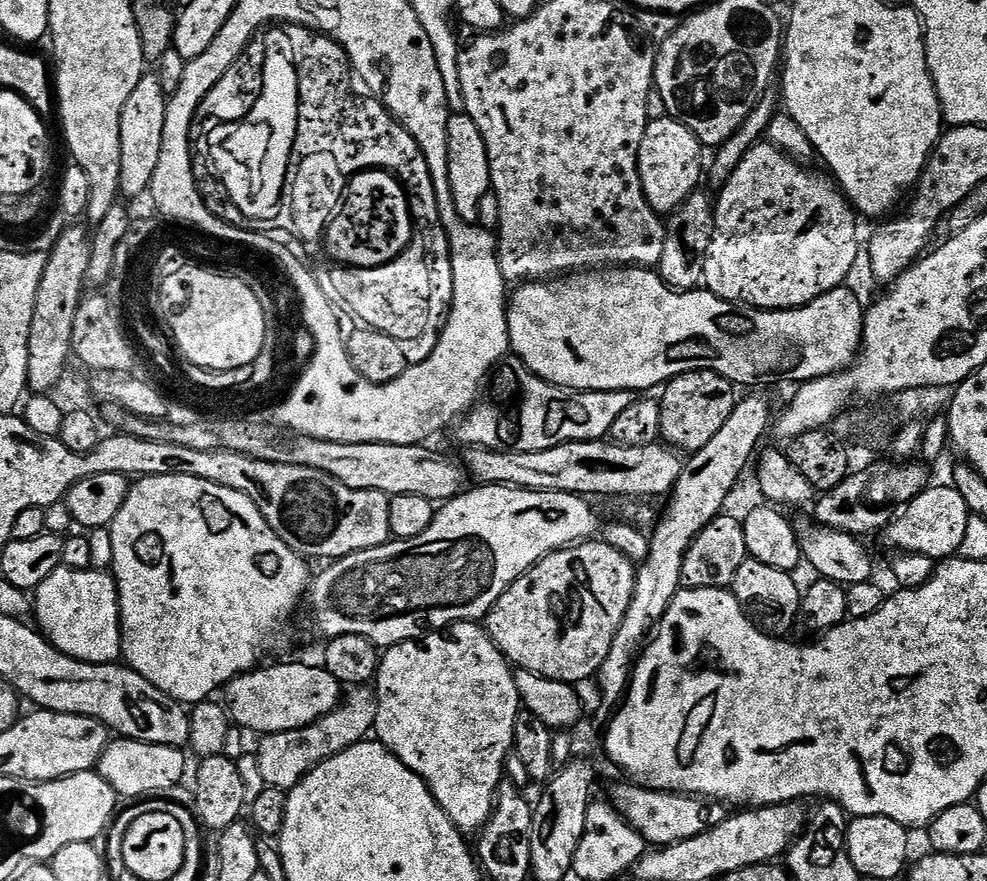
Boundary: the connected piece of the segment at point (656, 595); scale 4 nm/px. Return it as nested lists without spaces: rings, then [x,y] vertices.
[[[748,396],[745,400],[744,397],[737,399],[734,414],[726,418],[722,430],[718,430],[718,434],[714,434],[714,438],[710,438],[710,442],[702,446],[702,450],[687,457],[682,474],[667,497],[668,505],[664,508],[664,517],[657,522],[656,529],[650,532],[648,557],[639,565],[626,618],[622,618],[622,626],[618,626],[618,634],[614,634],[610,654],[606,654],[606,662],[602,662],[594,677],[596,689],[592,692],[592,700],[600,704],[601,710],[608,712],[607,714],[615,713],[623,701],[628,690],[630,669],[644,651],[645,644],[666,614],[670,602],[676,593],[681,591],[682,562],[686,550],[690,550],[694,538],[698,538],[702,529],[715,516],[725,511],[724,503],[727,502],[728,495],[735,490],[740,475],[748,468],[748,463],[750,468],[757,455],[756,447],[759,446],[760,439],[770,432],[773,420],[774,412],[772,416],[767,402],[762,397]]]

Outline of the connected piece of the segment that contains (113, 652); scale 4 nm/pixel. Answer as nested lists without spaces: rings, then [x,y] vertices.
[[[91,567],[55,568],[50,578],[46,578],[46,582],[42,582],[34,589],[34,616],[35,612],[37,620],[35,623],[44,639],[52,643],[52,647],[62,654],[81,660],[83,664],[114,664],[121,659],[120,599],[116,593],[116,581],[107,571],[93,570]]]

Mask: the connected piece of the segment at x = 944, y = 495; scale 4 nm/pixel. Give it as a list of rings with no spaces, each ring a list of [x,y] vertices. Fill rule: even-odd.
[[[930,486],[918,498],[903,505],[900,517],[888,528],[888,544],[901,553],[926,554],[931,560],[943,562],[955,557],[960,547],[964,548],[970,531],[970,513],[962,494],[951,486]]]

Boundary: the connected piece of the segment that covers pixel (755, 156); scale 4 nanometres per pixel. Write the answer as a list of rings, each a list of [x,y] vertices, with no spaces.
[[[761,142],[756,144],[745,156],[742,162],[730,174],[730,178],[724,183],[723,188],[719,189],[718,195],[714,200],[716,209],[716,219],[712,230],[712,241],[710,250],[704,255],[704,278],[703,287],[714,293],[718,298],[731,300],[734,304],[743,304],[750,308],[762,308],[765,310],[775,310],[778,308],[801,308],[810,302],[814,302],[822,294],[830,290],[841,287],[844,280],[852,272],[852,267],[856,264],[856,259],[862,256],[862,240],[856,237],[857,213],[854,211],[847,199],[838,191],[837,185],[833,183],[827,175],[815,176],[812,172],[807,172],[803,163],[791,160],[784,152],[779,152],[770,143]]]

